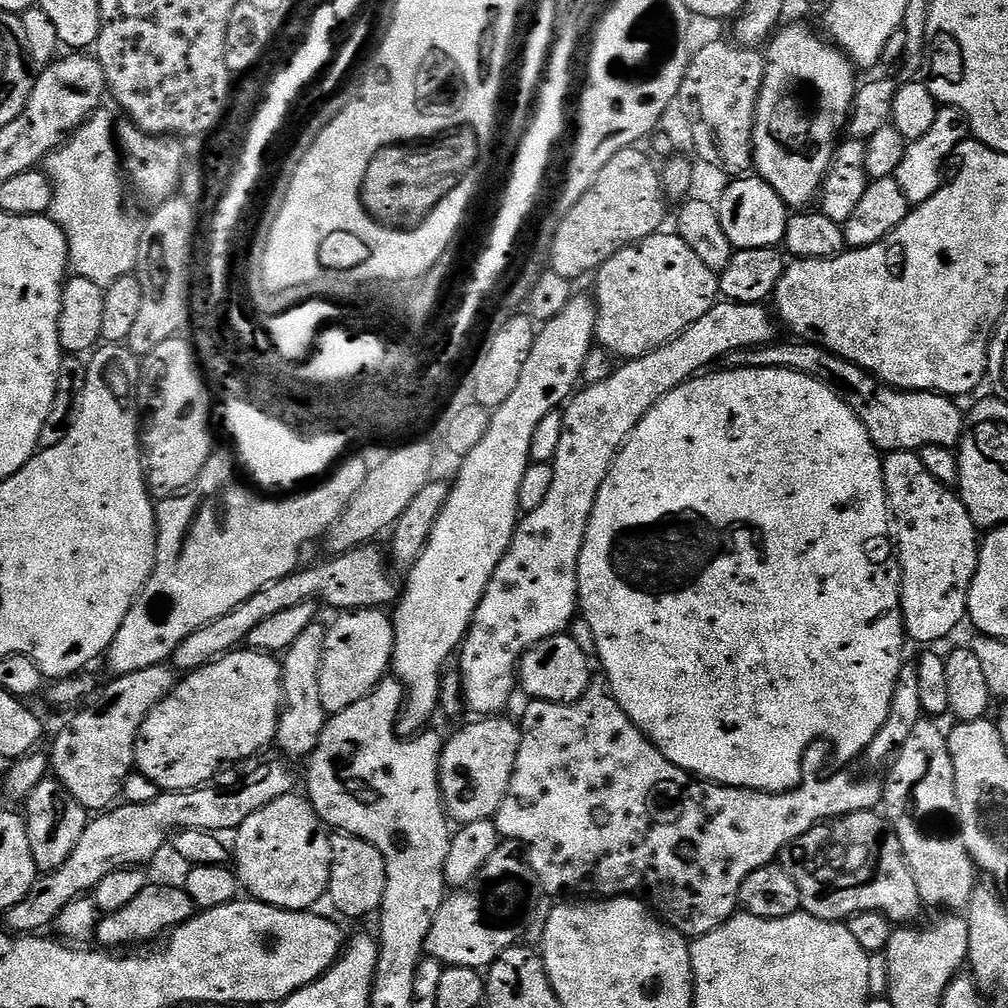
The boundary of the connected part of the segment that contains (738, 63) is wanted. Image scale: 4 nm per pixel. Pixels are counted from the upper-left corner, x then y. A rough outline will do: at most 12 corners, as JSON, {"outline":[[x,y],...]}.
{"outline":[[729,40],[693,51],[678,104],[695,155],[754,168],[765,53]]}

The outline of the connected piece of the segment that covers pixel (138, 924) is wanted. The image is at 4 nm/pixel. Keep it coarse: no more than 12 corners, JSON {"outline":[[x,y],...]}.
{"outline":[[148,883],[99,917],[104,950],[144,946],[192,919],[183,888]]}

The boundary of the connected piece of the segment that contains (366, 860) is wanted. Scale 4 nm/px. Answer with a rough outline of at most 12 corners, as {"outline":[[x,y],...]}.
{"outline":[[333,835],[327,899],[360,920],[384,907],[386,858]]}

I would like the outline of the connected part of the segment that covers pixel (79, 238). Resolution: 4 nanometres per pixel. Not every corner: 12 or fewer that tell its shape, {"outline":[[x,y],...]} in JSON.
{"outline":[[113,121],[43,161],[68,267],[100,288],[135,273]]}

